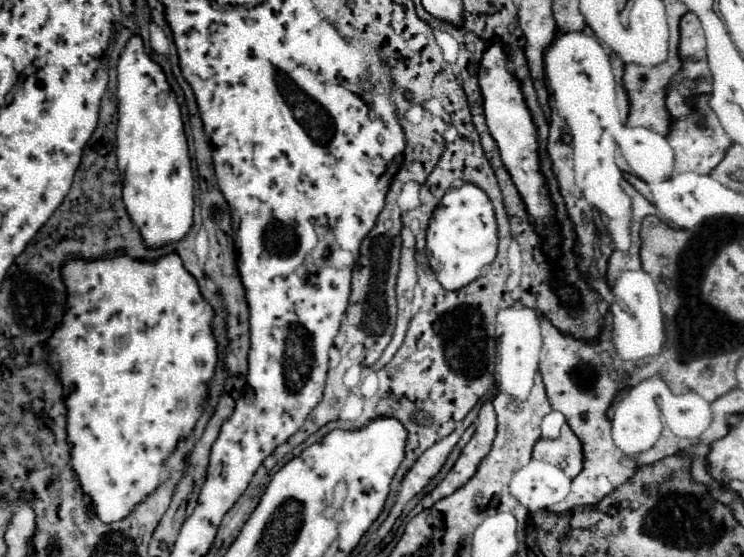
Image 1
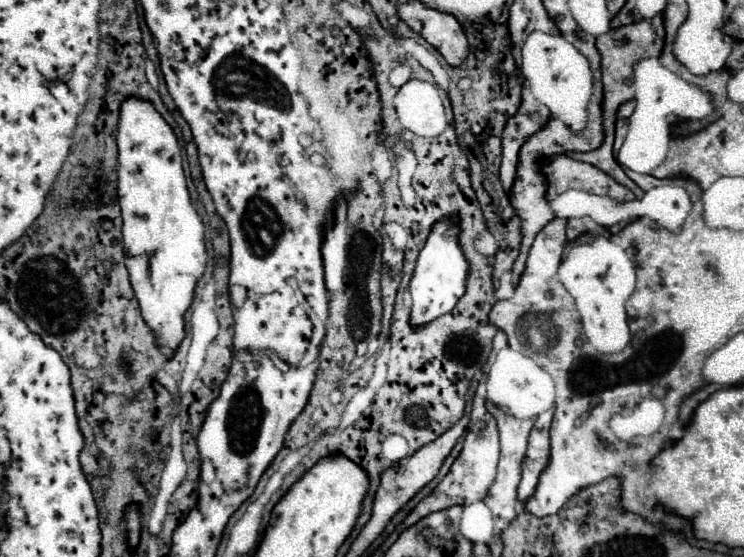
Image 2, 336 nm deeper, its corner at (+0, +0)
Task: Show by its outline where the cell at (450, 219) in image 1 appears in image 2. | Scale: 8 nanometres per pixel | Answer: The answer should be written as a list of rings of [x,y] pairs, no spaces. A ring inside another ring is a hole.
[[[456,216],[436,222],[418,256],[414,276],[408,284],[408,292],[412,296],[412,308],[410,308],[410,326],[412,328],[424,328],[432,320],[448,314],[466,290],[468,262],[458,244],[458,234],[460,234],[460,228],[458,228]]]

